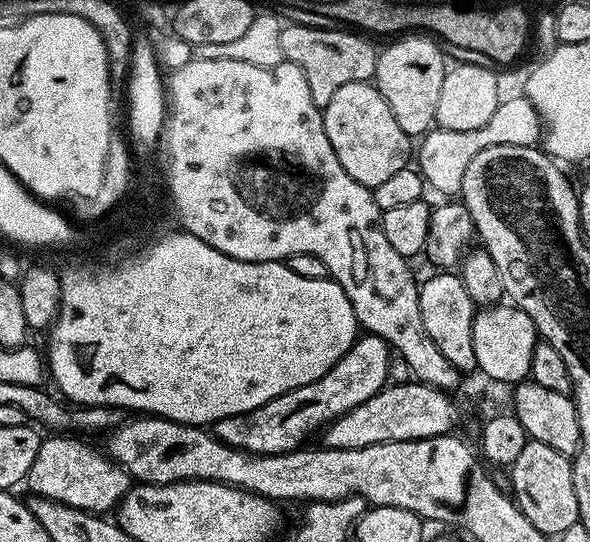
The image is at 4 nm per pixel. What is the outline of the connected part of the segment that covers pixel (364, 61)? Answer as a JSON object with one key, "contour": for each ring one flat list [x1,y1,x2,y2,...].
{"contour":[[293,22,280,30,282,58,304,70,304,78,308,78,308,90,312,90,312,102,316,102,318,108,325,108,340,86,348,86,348,82,369,81,373,77,378,61,376,48,366,41,369,39,365,35,357,35,353,36,350,30,313,28]]}

